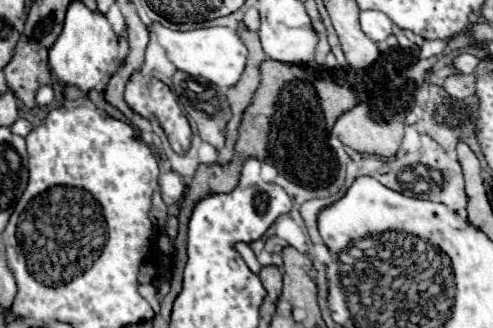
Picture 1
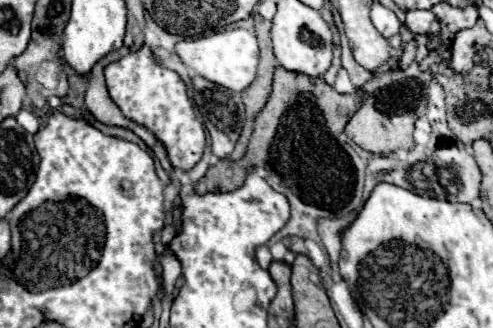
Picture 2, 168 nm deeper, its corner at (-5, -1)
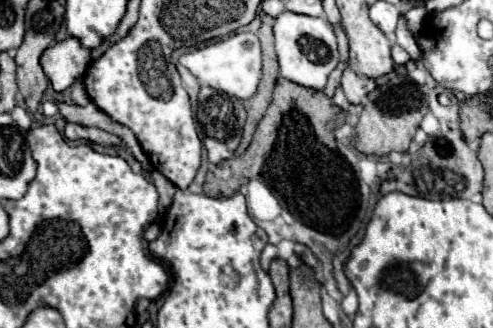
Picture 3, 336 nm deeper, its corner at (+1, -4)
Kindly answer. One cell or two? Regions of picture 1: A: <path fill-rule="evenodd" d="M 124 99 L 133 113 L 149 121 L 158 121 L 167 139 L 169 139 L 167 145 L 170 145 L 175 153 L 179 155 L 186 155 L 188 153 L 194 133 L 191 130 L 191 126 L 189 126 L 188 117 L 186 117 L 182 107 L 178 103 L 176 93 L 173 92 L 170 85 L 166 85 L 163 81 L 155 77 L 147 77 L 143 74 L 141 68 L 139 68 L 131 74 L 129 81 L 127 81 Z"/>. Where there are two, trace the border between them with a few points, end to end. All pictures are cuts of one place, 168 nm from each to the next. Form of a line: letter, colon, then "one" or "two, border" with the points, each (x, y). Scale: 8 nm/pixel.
A: one

